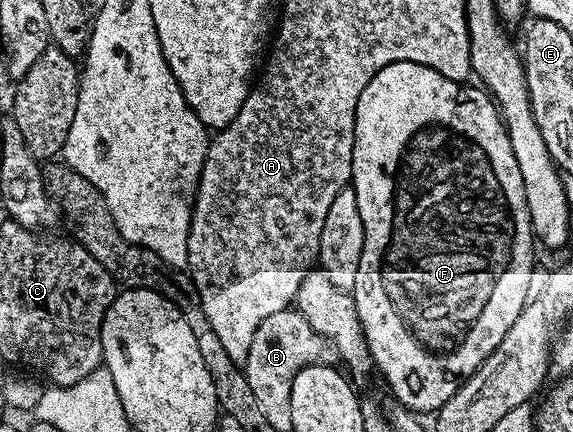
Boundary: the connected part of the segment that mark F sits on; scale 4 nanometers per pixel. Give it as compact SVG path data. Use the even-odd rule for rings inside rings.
M394 61L392 65L377 71L373 79L369 79L369 87L365 87L365 91L361 91L361 99L357 99L350 188L357 195L357 211L361 211L361 223L365 231L353 296L359 321L367 335L371 360L377 373L379 369L380 375L387 380L392 393L390 396L394 400L400 401L416 415L434 414L445 403L449 403L461 382L475 374L487 362L489 355L493 355L501 339L505 339L509 327L513 327L517 315L527 308L532 296L531 272L535 269L535 249L531 246L531 216L527 213L521 171L517 167L517 159L513 159L507 126L494 100L482 88L474 89L471 83L445 79L445 75L416 61Z

